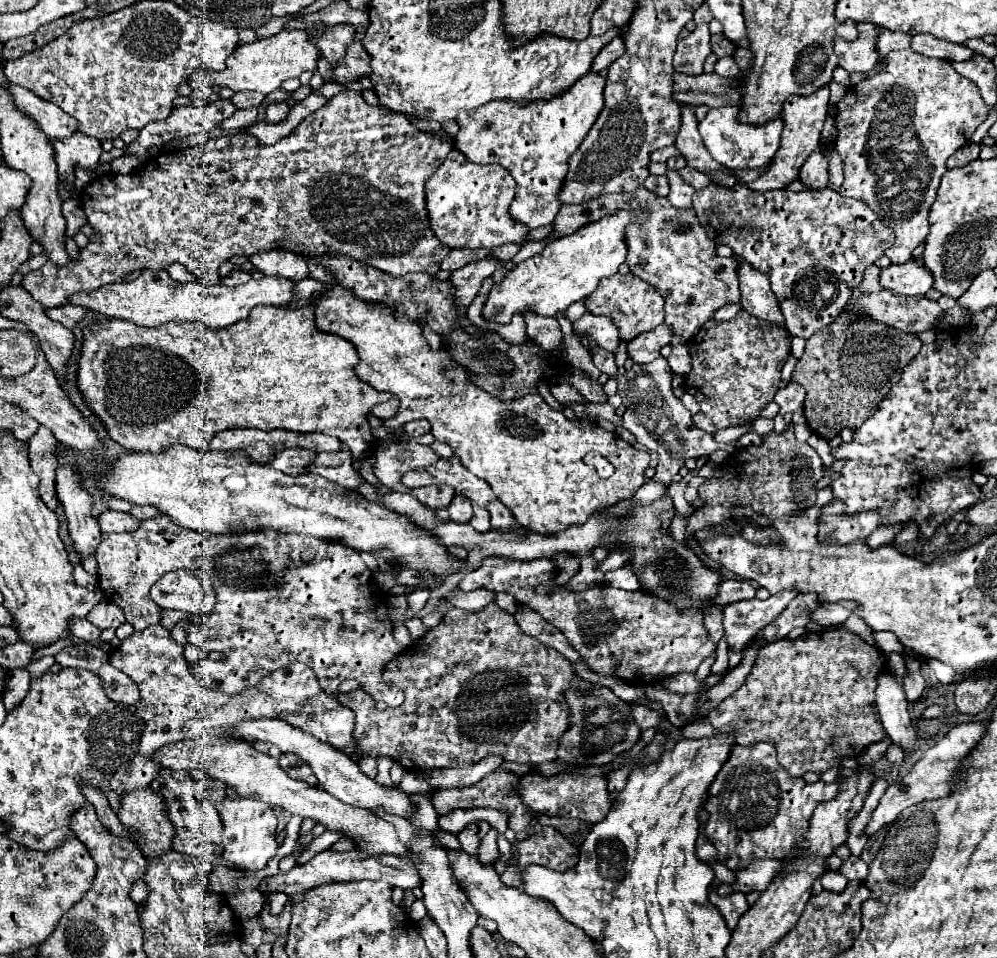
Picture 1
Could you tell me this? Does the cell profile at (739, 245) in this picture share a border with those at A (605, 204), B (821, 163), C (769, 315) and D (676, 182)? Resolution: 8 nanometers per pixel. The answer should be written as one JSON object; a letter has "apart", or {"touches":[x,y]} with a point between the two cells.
{"A":{"touches":[703,227]},"B":{"touches":[817,189]},"C":{"touches":[769,285]},"D":{"touches":[692,199]}}

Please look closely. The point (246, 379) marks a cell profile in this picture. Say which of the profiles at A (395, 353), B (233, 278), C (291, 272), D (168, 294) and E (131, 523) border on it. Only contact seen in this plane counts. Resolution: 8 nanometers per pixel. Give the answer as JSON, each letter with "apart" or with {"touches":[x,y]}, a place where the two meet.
{"A":{"touches":[355,349]},"B":"apart","C":"apart","D":{"touches":[195,321]},"E":"apart"}

